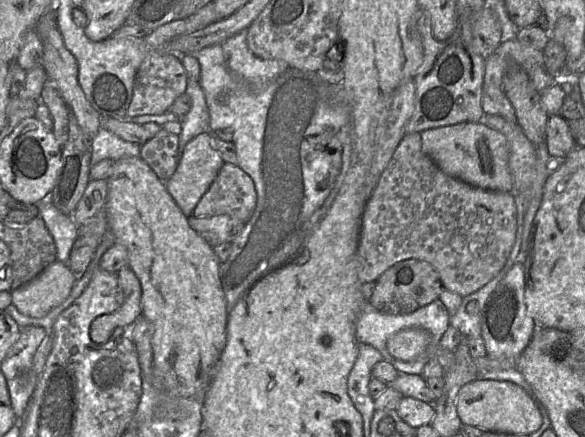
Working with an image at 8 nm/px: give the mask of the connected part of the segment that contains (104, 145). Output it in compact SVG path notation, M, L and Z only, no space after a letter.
M100 128L92 139L92 165L105 159L117 161L123 158L139 157L140 145L123 141L116 135Z

